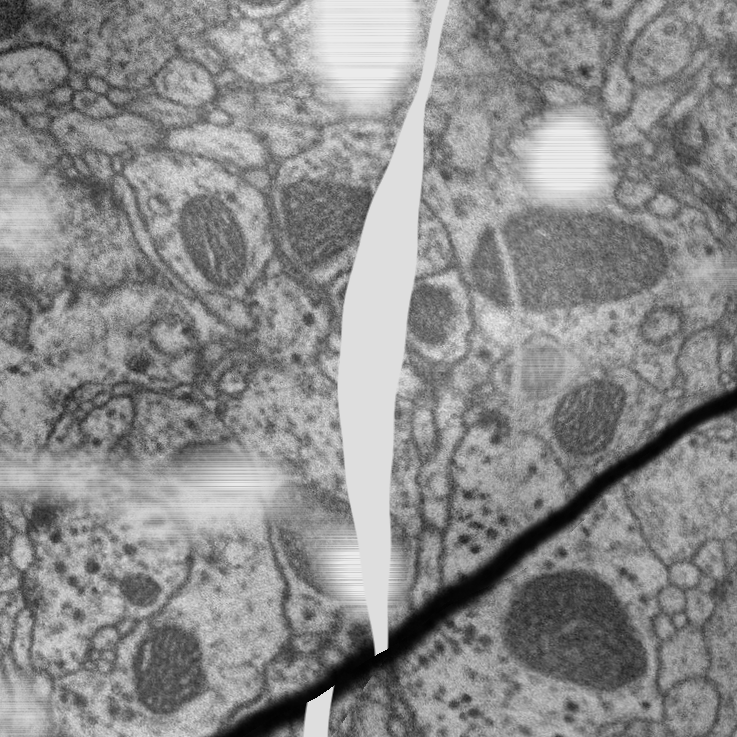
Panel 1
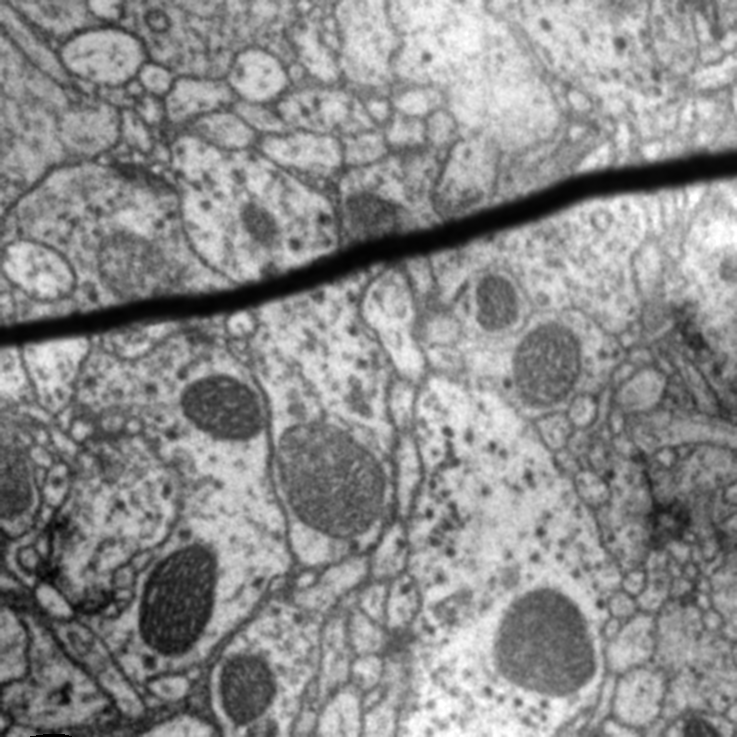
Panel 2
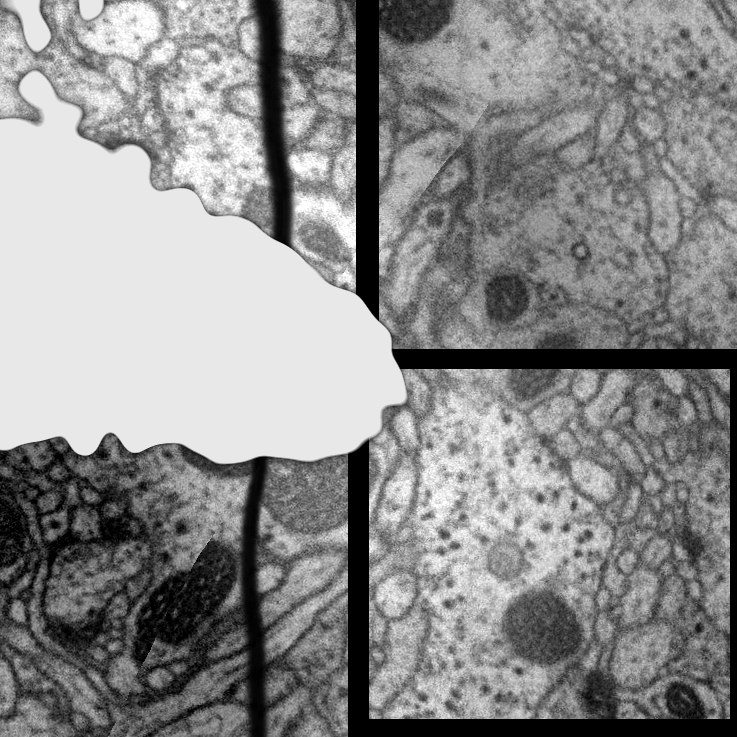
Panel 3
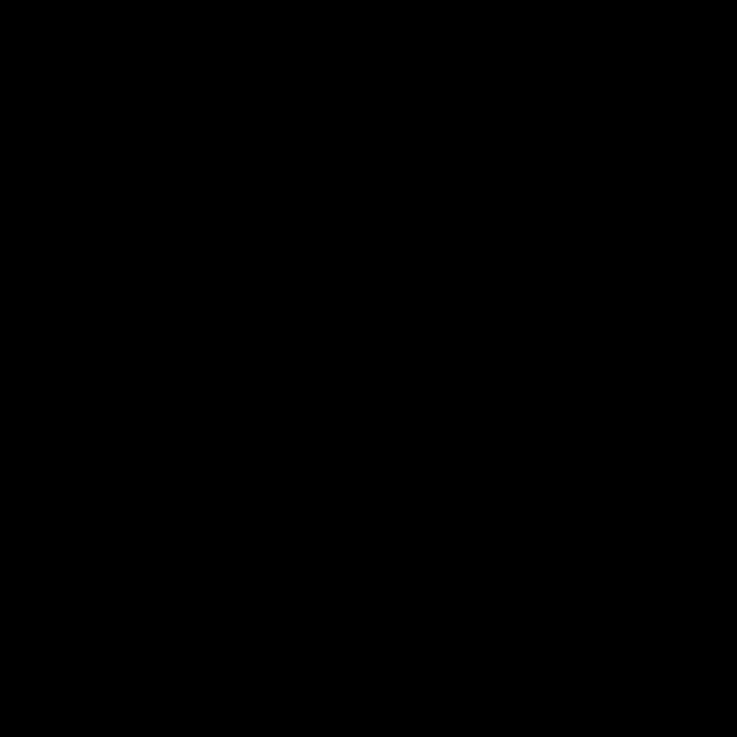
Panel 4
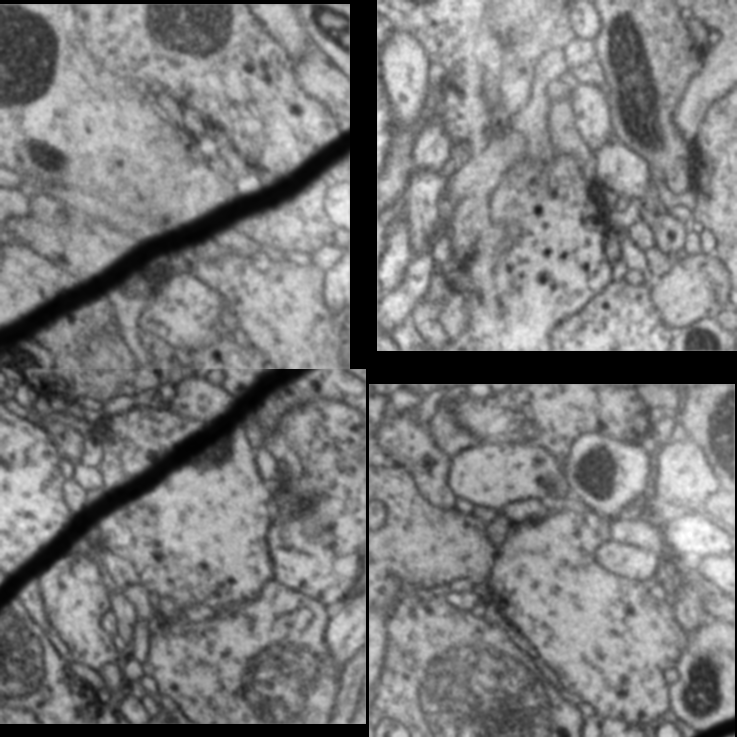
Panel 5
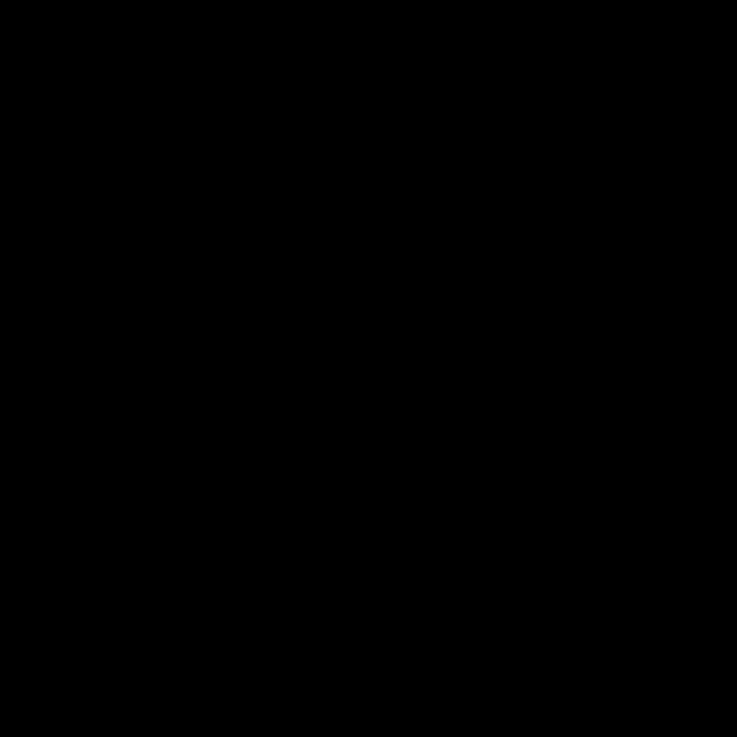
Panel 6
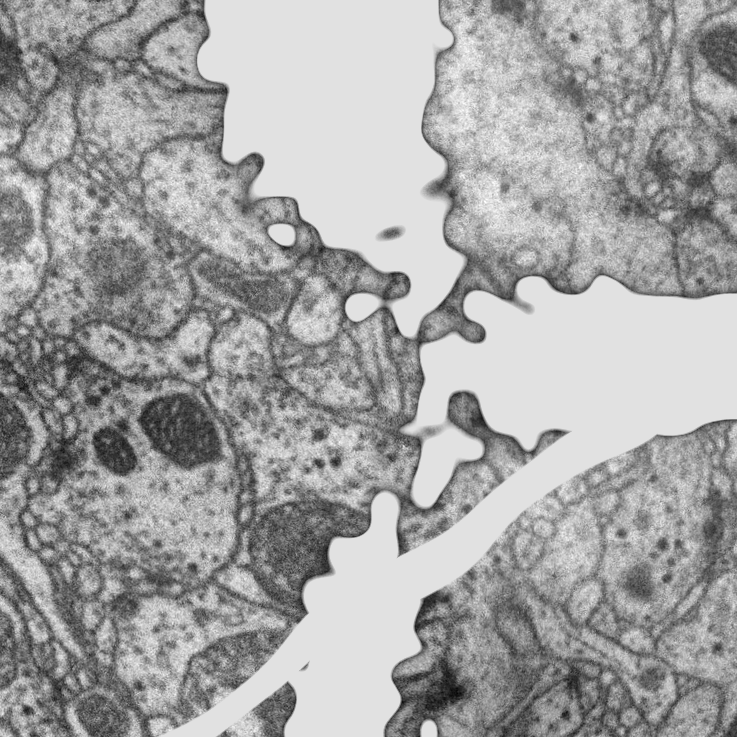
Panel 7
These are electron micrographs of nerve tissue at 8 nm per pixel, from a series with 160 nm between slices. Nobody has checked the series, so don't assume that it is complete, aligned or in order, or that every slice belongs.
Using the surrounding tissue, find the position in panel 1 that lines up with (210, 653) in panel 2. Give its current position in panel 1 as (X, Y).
(210, 722)

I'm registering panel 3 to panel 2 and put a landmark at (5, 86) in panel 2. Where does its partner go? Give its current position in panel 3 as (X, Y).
(0, 62)

